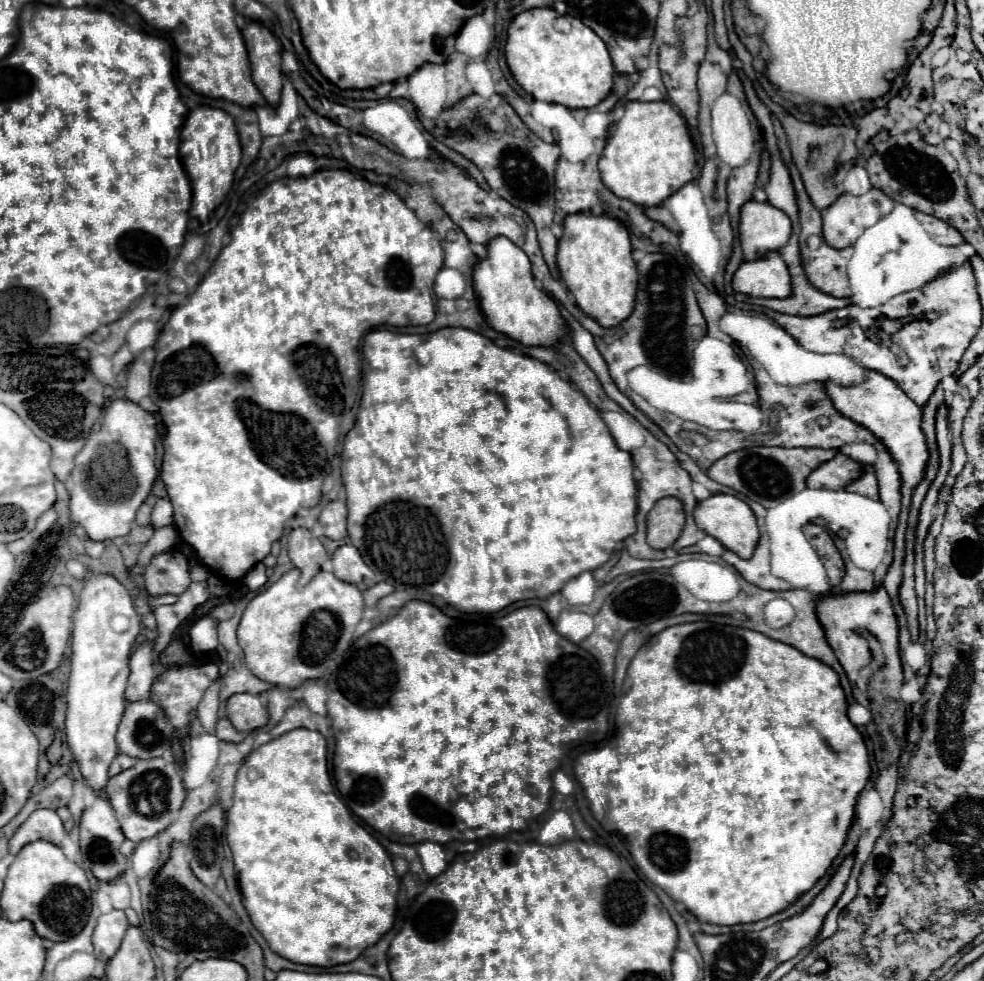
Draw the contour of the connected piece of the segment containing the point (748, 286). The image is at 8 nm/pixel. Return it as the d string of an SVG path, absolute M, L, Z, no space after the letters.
M769 252L767 258L743 262L733 276L733 290L753 298L789 298L793 294L787 264L779 252Z

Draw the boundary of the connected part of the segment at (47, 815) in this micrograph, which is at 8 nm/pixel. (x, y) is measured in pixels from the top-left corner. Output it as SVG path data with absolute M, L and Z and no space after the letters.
M35 810L9 840L9 852L17 854L25 844L35 840L47 840L55 846L61 846L65 838L67 832L63 828L63 822L53 810Z

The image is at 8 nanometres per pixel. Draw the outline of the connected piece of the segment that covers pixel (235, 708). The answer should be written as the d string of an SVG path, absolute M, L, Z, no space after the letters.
M233 694L227 700L227 718L233 722L237 730L251 732L267 724L269 712L267 712L267 706L259 700L259 696Z

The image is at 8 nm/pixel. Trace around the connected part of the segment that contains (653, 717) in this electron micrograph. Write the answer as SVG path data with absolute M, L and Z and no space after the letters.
M693 622L677 624L665 628L657 636L651 636L631 660L624 681L621 684L613 682L611 695L601 694L605 698L609 718L615 718L613 738L607 746L583 752L575 760L575 778L589 800L595 820L607 832L617 832L629 840L631 858L641 874L645 874L647 880L659 886L675 902L681 902L695 918L717 926L749 924L769 918L789 908L827 872L845 844L857 796L871 776L863 736L847 718L845 692L833 668L755 630L737 626L719 626L717 630L711 622Z

